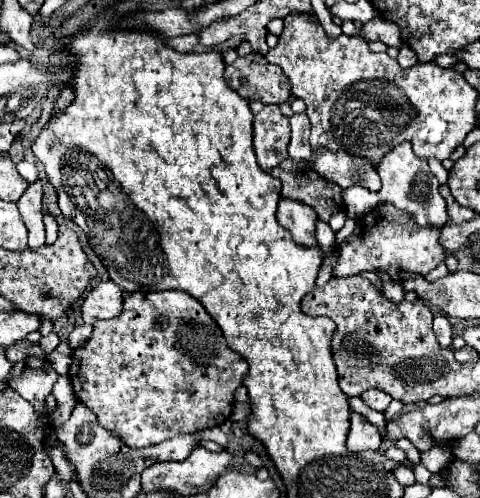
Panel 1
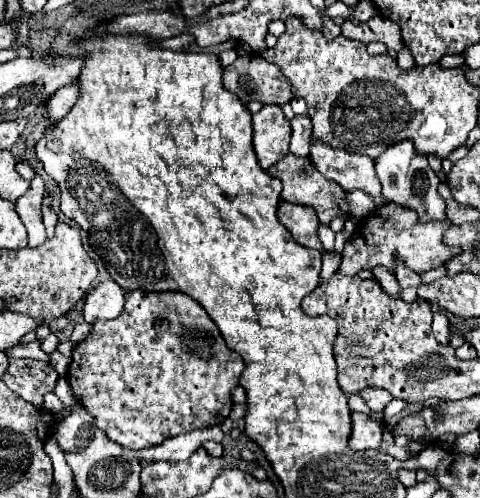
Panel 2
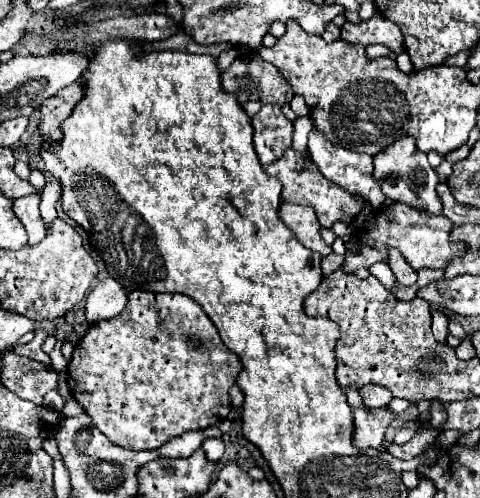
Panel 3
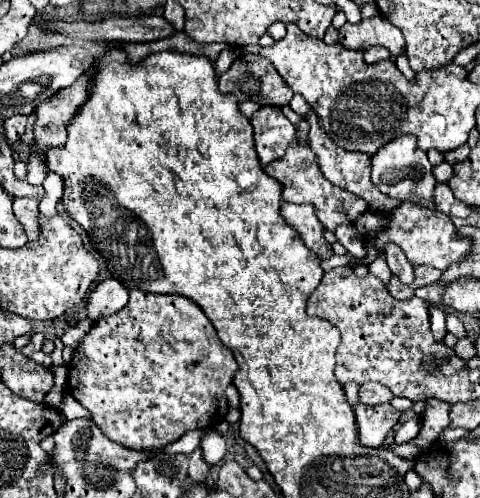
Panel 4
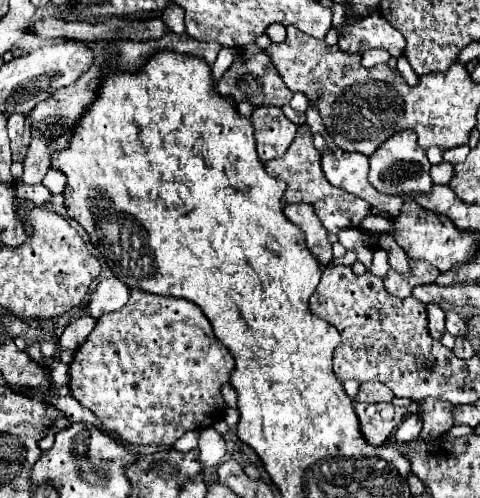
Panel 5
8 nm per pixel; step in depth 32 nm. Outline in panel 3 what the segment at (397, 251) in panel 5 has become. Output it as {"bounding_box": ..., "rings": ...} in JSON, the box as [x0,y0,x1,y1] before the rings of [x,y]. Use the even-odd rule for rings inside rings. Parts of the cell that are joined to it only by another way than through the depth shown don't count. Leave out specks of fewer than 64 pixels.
{"bounding_box":[390,248,418,286],"rings":[[[396,248],[390,250],[390,268],[392,268],[396,280],[398,280],[402,286],[414,286],[414,284],[416,284],[416,280],[418,280],[416,272],[404,262],[402,254],[400,254]]]}

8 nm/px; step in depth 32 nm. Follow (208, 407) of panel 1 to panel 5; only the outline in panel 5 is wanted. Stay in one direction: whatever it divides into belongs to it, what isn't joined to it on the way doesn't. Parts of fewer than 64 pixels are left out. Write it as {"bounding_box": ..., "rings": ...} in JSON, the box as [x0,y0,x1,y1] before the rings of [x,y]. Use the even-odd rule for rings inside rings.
{"bounding_box":[70,290,234,446],"rings":[[[130,290],[130,300],[126,302],[126,306],[120,312],[112,312],[112,314],[104,314],[94,330],[88,334],[88,338],[84,340],[82,346],[78,346],[78,350],[74,352],[74,360],[70,364],[70,394],[88,410],[94,412],[94,416],[100,420],[100,424],[110,432],[112,438],[120,438],[122,442],[134,444],[134,446],[172,446],[182,434],[186,434],[188,430],[204,430],[214,426],[218,420],[224,418],[226,414],[226,402],[222,398],[222,386],[230,384],[230,374],[234,370],[234,358],[230,354],[230,350],[220,344],[220,340],[216,340],[216,334],[208,322],[208,318],[200,312],[200,308],[196,304],[192,304],[190,300],[184,298],[174,298],[174,296],[156,296],[144,290]]]}

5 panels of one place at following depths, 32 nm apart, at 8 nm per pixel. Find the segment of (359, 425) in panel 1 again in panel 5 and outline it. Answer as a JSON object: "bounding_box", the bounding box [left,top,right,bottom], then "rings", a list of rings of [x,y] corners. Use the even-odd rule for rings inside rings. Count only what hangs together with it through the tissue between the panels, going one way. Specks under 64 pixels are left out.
{"bounding_box":[354,402,420,446],"rings":[[[413,402],[408,408],[394,406],[394,404],[354,404],[356,416],[360,420],[362,438],[372,446],[382,446],[386,438],[394,432],[394,428],[402,422],[409,413],[418,413],[420,405]]]}

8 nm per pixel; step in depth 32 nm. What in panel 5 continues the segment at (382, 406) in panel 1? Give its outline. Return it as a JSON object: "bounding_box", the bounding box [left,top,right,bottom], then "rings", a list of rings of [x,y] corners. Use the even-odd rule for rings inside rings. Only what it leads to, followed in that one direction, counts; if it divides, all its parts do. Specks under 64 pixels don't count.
{"bounding_box":[356,382,394,404],"rings":[[[364,382],[358,390],[358,396],[356,396],[356,402],[364,402],[364,404],[376,404],[376,402],[390,402],[394,398],[392,390],[386,388],[384,384],[380,382]]]}

